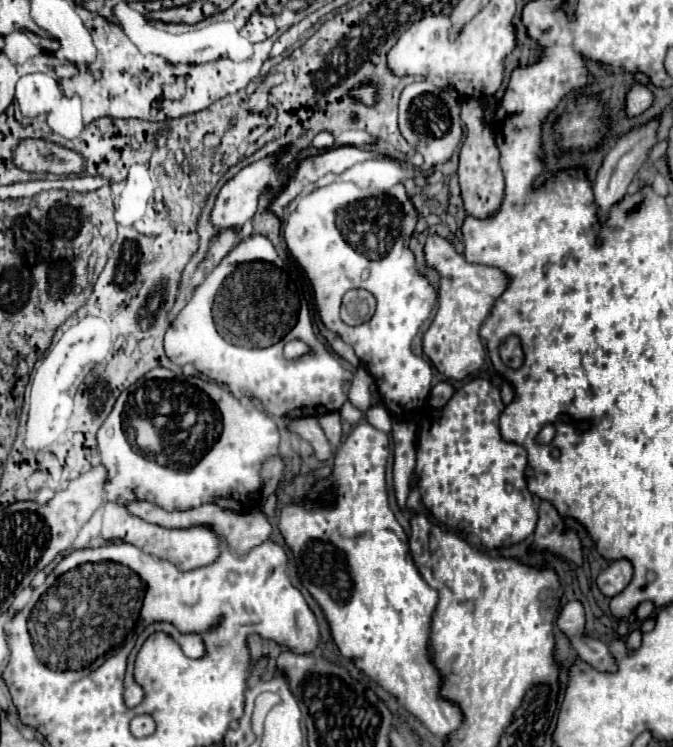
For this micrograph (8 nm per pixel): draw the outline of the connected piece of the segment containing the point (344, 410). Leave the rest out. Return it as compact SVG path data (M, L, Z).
M346 402L346 404L338 410L340 418L342 418L342 420L346 420L348 424L358 424L358 422L360 422L360 416L356 418L356 414L354 414L354 412L356 412L356 408L354 408L350 402Z

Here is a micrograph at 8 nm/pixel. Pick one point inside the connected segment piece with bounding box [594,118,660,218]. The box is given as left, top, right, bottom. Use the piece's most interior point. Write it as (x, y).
(628, 153)

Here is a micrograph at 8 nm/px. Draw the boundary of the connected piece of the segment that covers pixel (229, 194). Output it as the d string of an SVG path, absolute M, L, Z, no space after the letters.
M282 148L282 150L276 152L276 154L270 154L270 156L262 158L262 160L258 160L258 162L246 166L246 168L242 168L234 178L230 178L230 180L222 186L222 190L220 190L218 198L216 198L214 210L212 210L212 222L214 222L216 228L240 228L240 226L244 226L248 220L252 220L252 216L254 216L254 212L256 212L256 206L258 206L258 198L260 198L260 194L268 188L270 176L272 176L272 172L276 170L276 164L280 162L280 158L282 158L284 154L286 154L286 148Z

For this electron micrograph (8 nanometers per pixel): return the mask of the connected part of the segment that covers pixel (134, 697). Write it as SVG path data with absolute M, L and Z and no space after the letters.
M132 654L128 658L128 670L126 670L126 678L124 678L124 704L128 708L134 708L144 700L144 690L134 680L134 666L134 654Z

